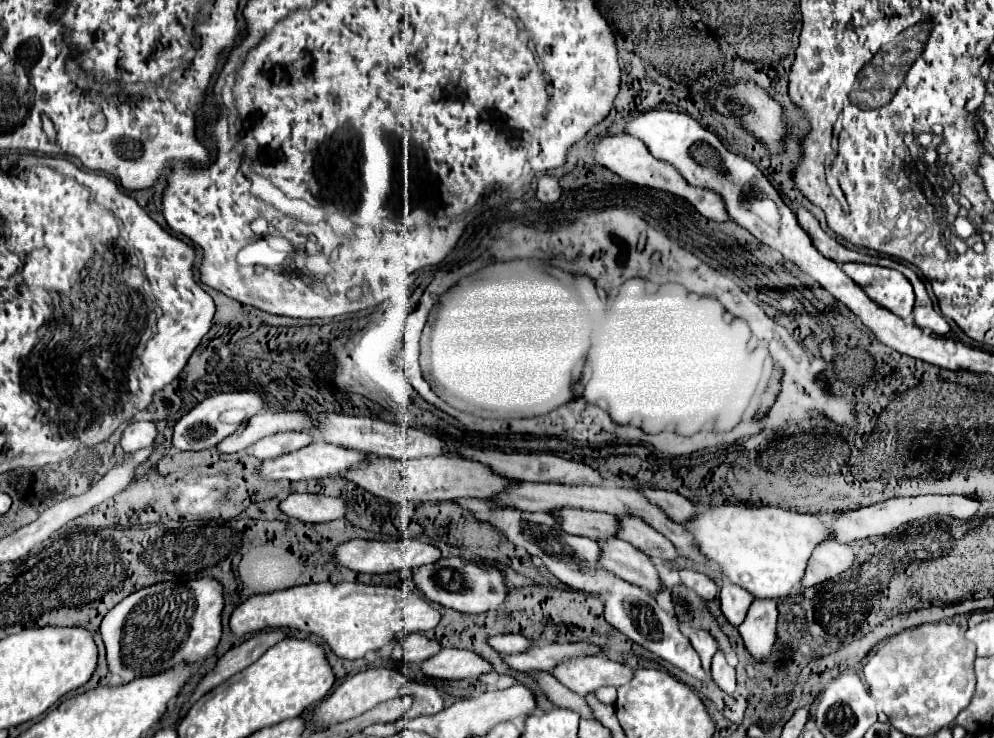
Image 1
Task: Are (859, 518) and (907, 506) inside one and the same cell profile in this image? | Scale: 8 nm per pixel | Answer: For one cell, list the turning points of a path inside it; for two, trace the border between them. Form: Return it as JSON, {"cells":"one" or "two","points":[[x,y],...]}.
{"cells":"one","points":[[883,518]]}

